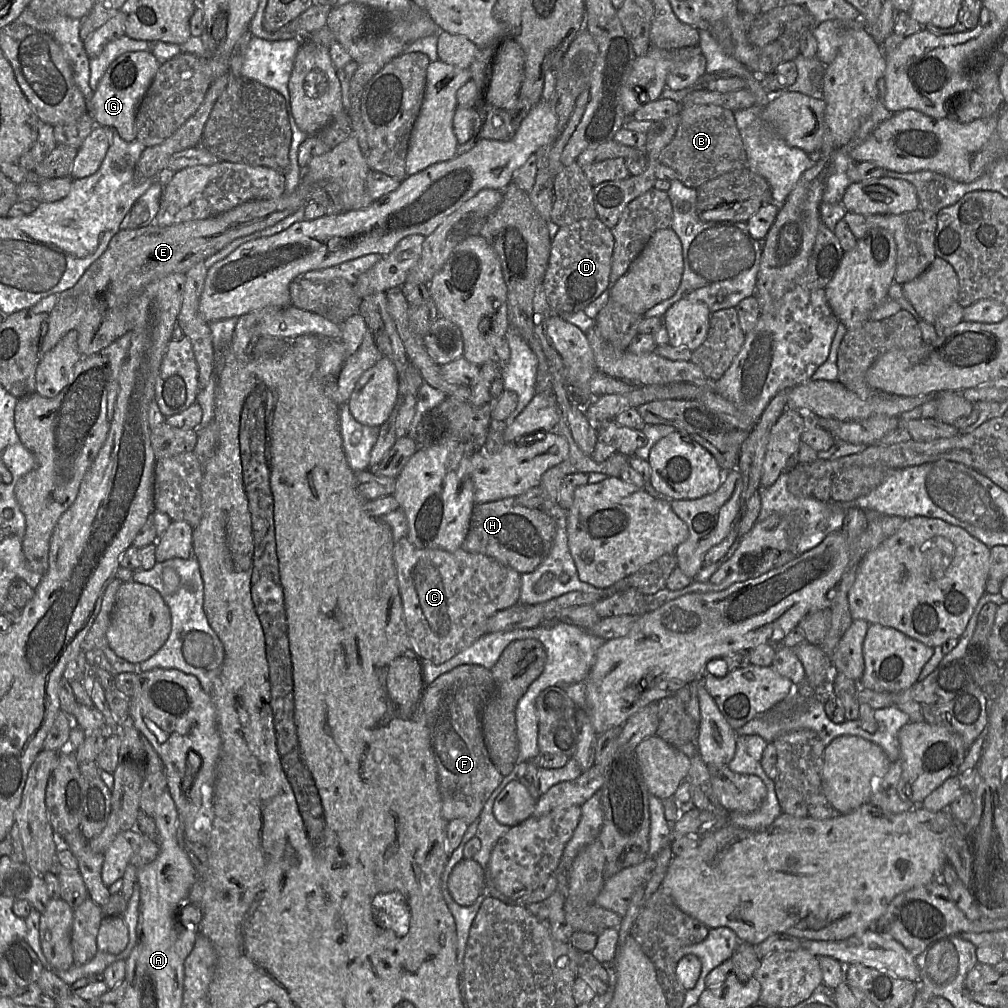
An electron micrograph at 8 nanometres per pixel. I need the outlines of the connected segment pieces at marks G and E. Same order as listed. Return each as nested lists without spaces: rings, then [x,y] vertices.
[[[149,51],[128,52],[119,56],[102,76],[90,101],[90,114],[96,125],[112,129],[126,142],[134,141],[136,112],[160,65]]]
[[[350,135],[334,148],[312,158],[293,192],[275,199],[248,201],[206,219],[171,226],[151,224],[120,230],[79,281],[59,295],[55,307],[49,313],[48,329],[40,346],[41,356],[53,349],[70,330],[78,332],[78,349],[83,357],[98,353],[130,332],[129,304],[150,283],[169,274],[185,274],[192,266],[220,251],[233,240],[275,225],[304,208],[309,201],[325,205],[326,214],[330,213],[330,198],[321,189],[328,183],[338,185],[340,205],[344,211],[368,207],[373,203],[366,186],[370,171],[356,137]]]

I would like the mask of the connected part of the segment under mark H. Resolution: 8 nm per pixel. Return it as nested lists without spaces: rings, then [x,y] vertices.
[[[515,497],[475,504],[463,548],[489,556],[520,574],[533,572],[547,557],[556,533],[554,518],[541,509],[520,505]]]

